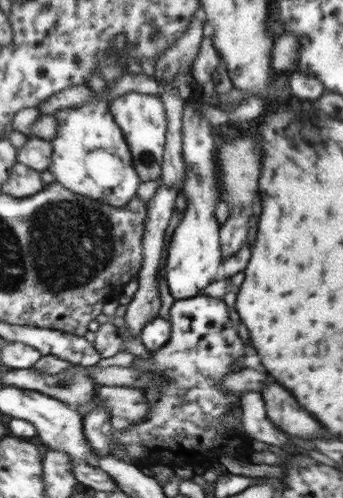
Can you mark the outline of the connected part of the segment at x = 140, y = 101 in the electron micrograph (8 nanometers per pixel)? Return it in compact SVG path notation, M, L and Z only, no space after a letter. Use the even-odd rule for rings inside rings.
M130 92L111 101L110 109L114 119L124 131L127 143L130 144L134 165L138 169L142 182L156 179L161 181L168 131L166 106L161 95Z

